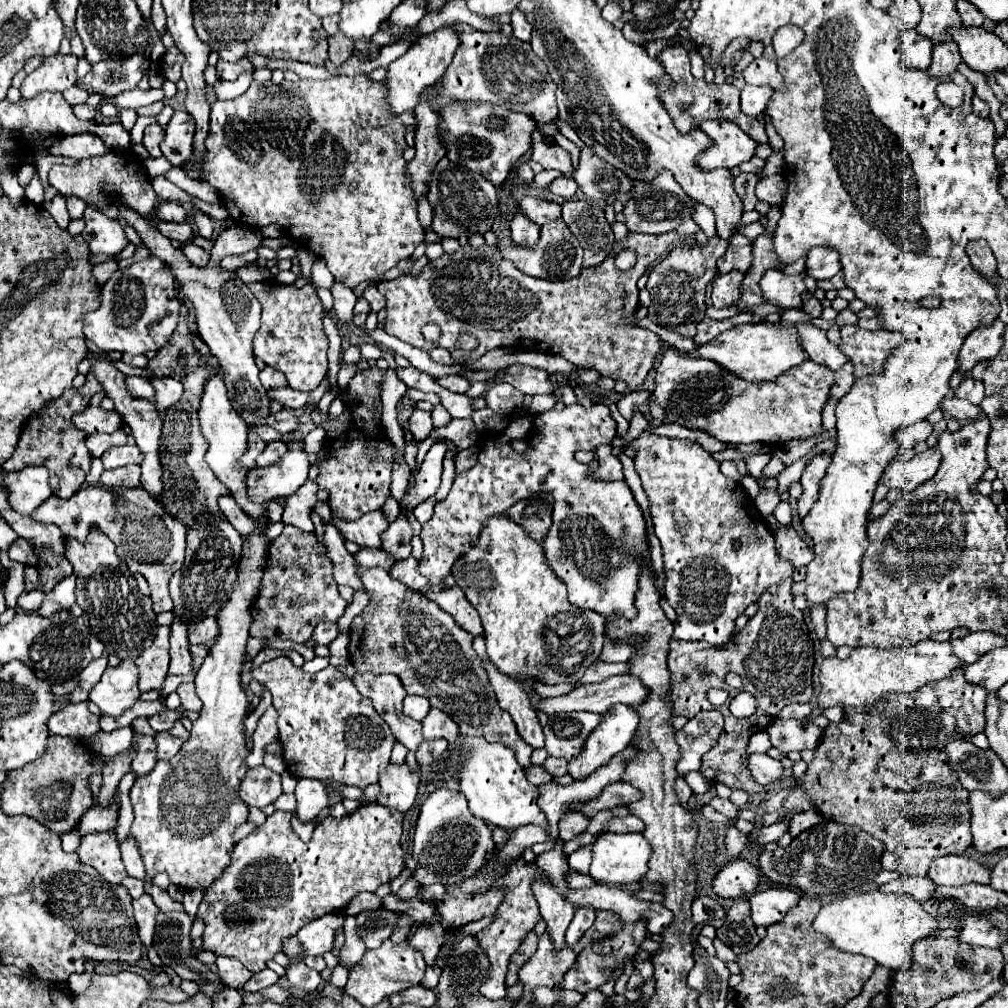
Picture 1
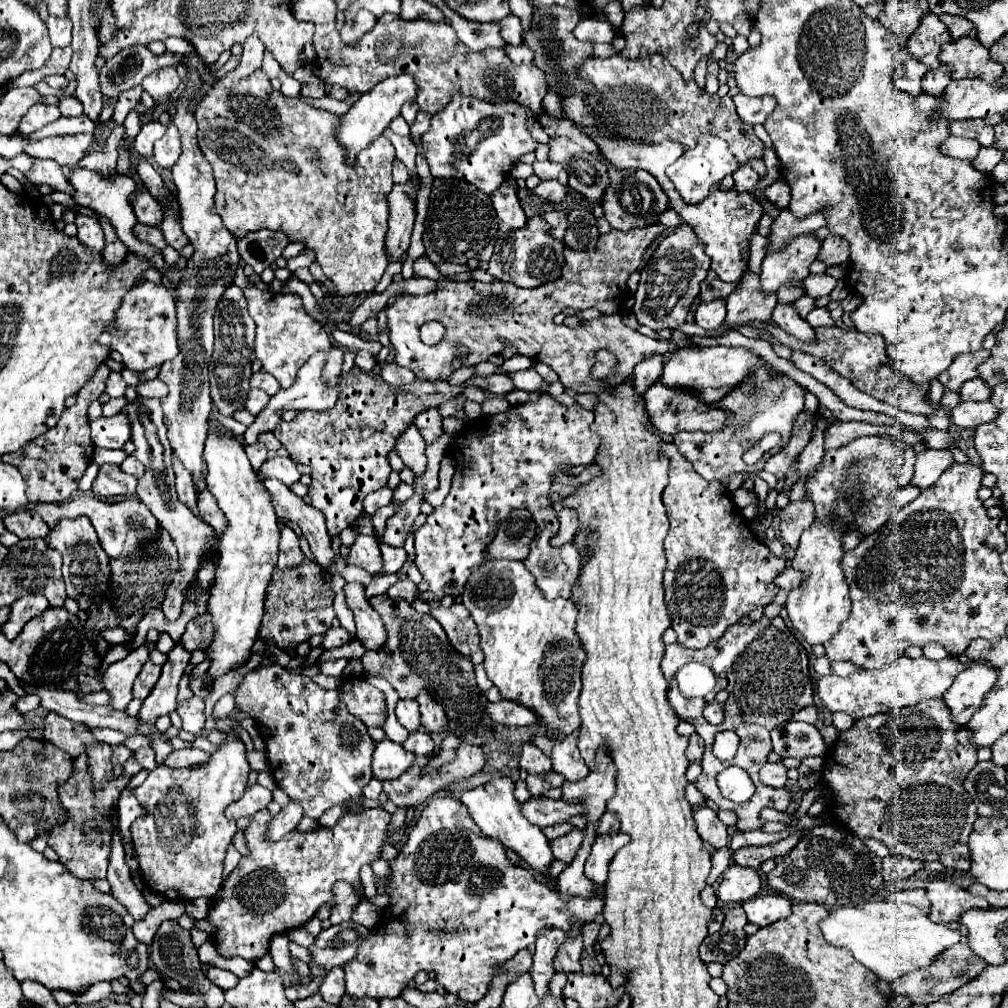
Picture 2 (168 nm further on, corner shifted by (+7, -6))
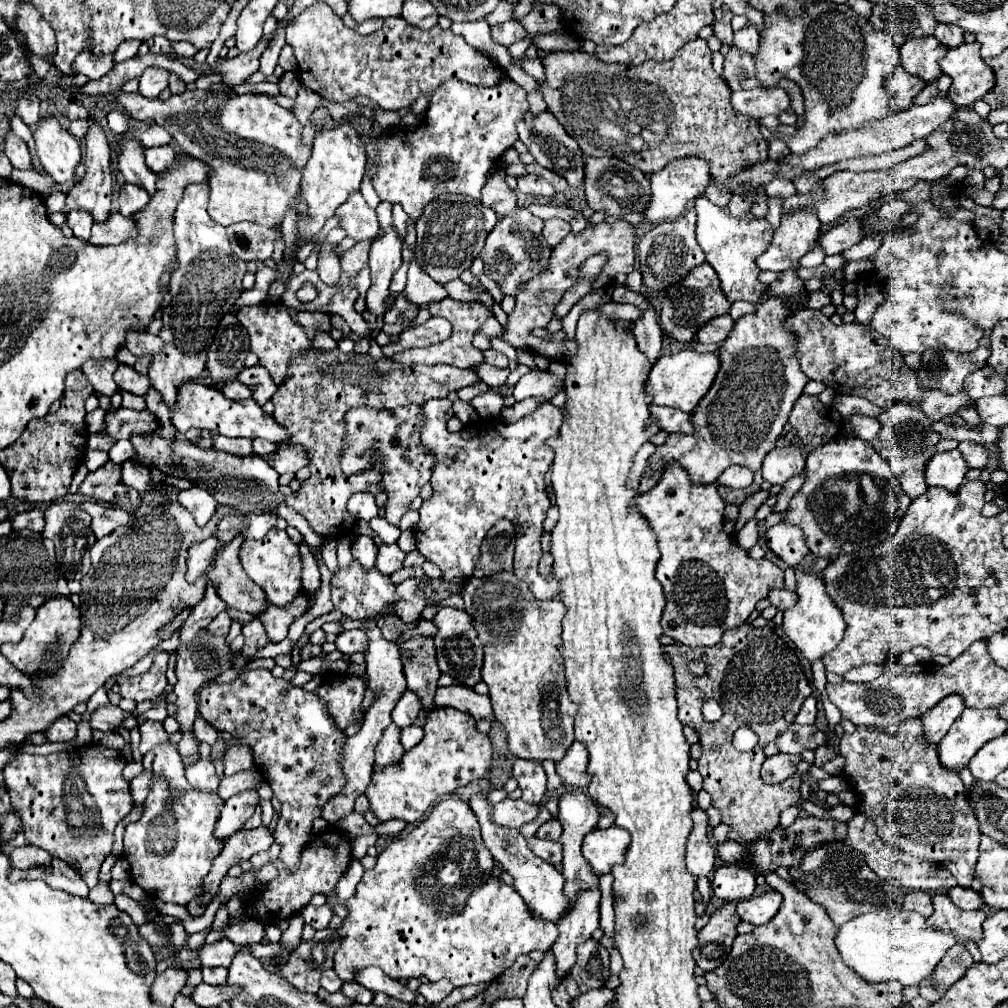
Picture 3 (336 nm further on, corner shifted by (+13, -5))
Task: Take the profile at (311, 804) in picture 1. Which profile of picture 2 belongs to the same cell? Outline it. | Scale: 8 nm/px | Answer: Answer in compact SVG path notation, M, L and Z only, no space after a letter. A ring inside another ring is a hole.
M290 801L276 817L272 817L272 821L268 823L266 829L266 839L268 841L280 841L286 833L294 831L298 821L302 819L302 807L294 805L294 801Z

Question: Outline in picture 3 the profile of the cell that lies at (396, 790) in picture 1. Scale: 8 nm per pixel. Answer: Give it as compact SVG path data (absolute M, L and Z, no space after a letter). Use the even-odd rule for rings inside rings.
M390 724L376 746L376 770L396 764L402 758L402 754L404 748L400 742L400 728L396 724Z

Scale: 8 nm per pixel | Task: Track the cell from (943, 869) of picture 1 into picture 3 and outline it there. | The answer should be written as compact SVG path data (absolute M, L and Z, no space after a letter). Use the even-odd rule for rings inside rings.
M946 894L932 896L934 912L928 918L928 926L940 928L940 932L952 932L960 944L966 940L978 942L982 938L982 922L986 914L982 910L964 912Z

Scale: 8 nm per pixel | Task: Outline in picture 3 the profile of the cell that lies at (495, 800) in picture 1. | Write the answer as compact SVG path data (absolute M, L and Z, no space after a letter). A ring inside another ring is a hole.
M478 790L468 798L468 804L472 808L472 812L476 814L478 822L480 822L480 830L482 830L482 840L486 844L486 848L490 850L490 854L494 856L494 860L504 866L506 872L510 872L514 876L514 888L516 892L524 898L526 906L530 908L530 912L536 918L544 918L544 920L558 920L566 910L568 910L568 900L562 894L562 886L564 886L564 878L562 874L548 862L540 860L538 856L532 856L532 850L528 848L526 838L520 834L520 830L514 828L504 828L498 824L492 824L492 808L494 804L488 800L488 792Z

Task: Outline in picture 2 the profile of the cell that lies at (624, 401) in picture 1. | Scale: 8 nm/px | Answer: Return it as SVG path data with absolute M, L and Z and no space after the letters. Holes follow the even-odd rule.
M648 355L636 365L634 377L636 377L636 392L639 395L643 395L654 381L660 379L662 367L664 367L664 355Z

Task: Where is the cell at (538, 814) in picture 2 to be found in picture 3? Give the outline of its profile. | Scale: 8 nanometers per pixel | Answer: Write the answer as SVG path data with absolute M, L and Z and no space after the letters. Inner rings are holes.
M504 798L502 802L494 804L492 820L502 826L522 828L524 824L532 822L538 816L538 810L540 810L540 804L528 804L522 798L518 798L518 800Z

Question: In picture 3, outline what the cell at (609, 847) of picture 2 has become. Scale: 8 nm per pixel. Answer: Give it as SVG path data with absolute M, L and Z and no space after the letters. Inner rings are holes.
M612 826L608 830L594 830L588 836L584 836L582 854L590 862L596 876L602 876L610 872L612 866L620 864L624 860L624 852L628 848L630 836L626 830L620 830L618 826Z

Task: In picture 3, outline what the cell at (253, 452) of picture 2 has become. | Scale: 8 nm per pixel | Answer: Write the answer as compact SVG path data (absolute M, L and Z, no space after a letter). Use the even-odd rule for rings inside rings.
M214 434L214 448L224 450L234 456L250 456L252 454L252 440L248 438L226 438L220 434Z

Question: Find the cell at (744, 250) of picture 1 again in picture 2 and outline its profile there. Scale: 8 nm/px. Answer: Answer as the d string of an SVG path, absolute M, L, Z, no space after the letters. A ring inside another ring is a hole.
M710 271L708 277L702 281L702 289L698 297L702 303L710 303L714 299L726 299L732 291L734 291L734 285L724 283L714 271Z

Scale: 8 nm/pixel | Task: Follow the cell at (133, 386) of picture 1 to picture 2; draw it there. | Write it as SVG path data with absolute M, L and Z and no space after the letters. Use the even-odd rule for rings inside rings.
M112 371L110 377L108 377L108 381L106 381L106 393L110 397L124 397L124 391L126 391L126 383L124 383L122 375Z

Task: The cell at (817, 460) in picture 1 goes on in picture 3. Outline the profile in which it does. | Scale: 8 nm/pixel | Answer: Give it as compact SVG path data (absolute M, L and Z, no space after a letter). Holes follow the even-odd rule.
M778 522L776 526L768 528L766 546L776 552L788 566L796 566L808 552L804 534L800 532L800 528L796 528L796 524L788 522Z

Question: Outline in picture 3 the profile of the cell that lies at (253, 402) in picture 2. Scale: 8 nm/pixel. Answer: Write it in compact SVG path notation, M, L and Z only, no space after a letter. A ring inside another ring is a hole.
M230 380L228 384L222 386L222 392L224 392L224 396L228 396L230 400L236 400L236 402L248 400L252 396L252 390L248 386L240 384L240 380Z

